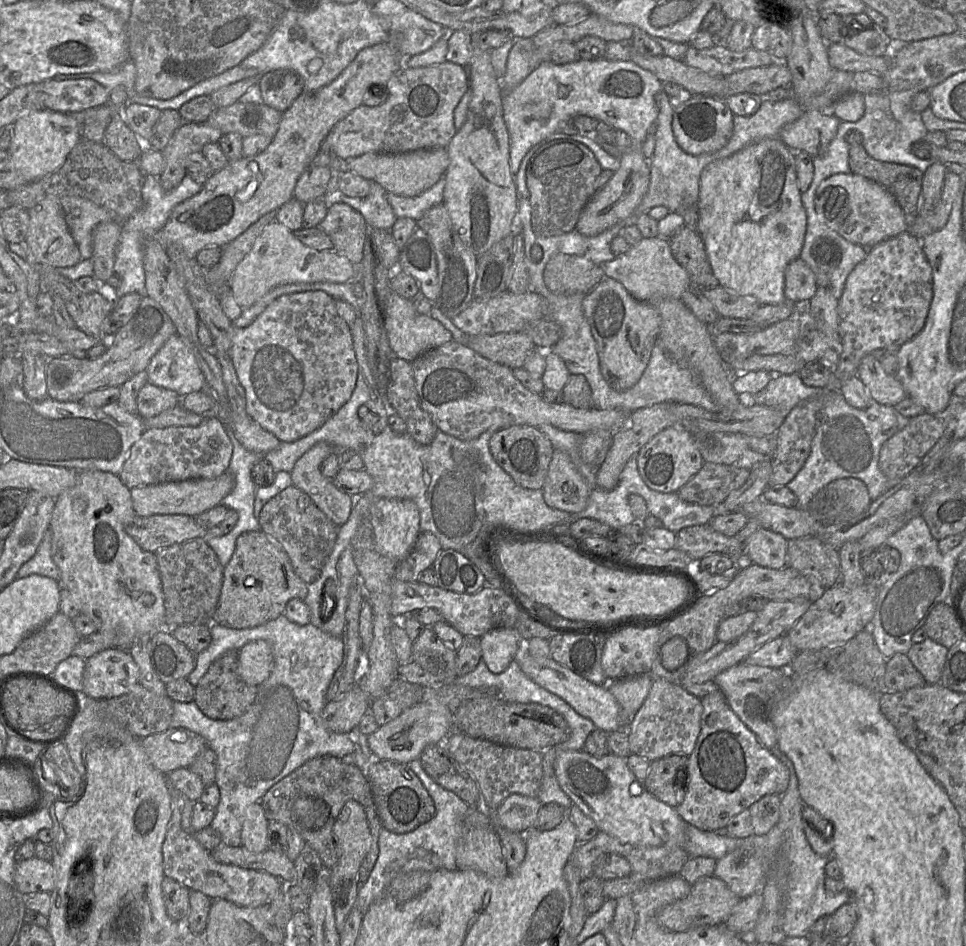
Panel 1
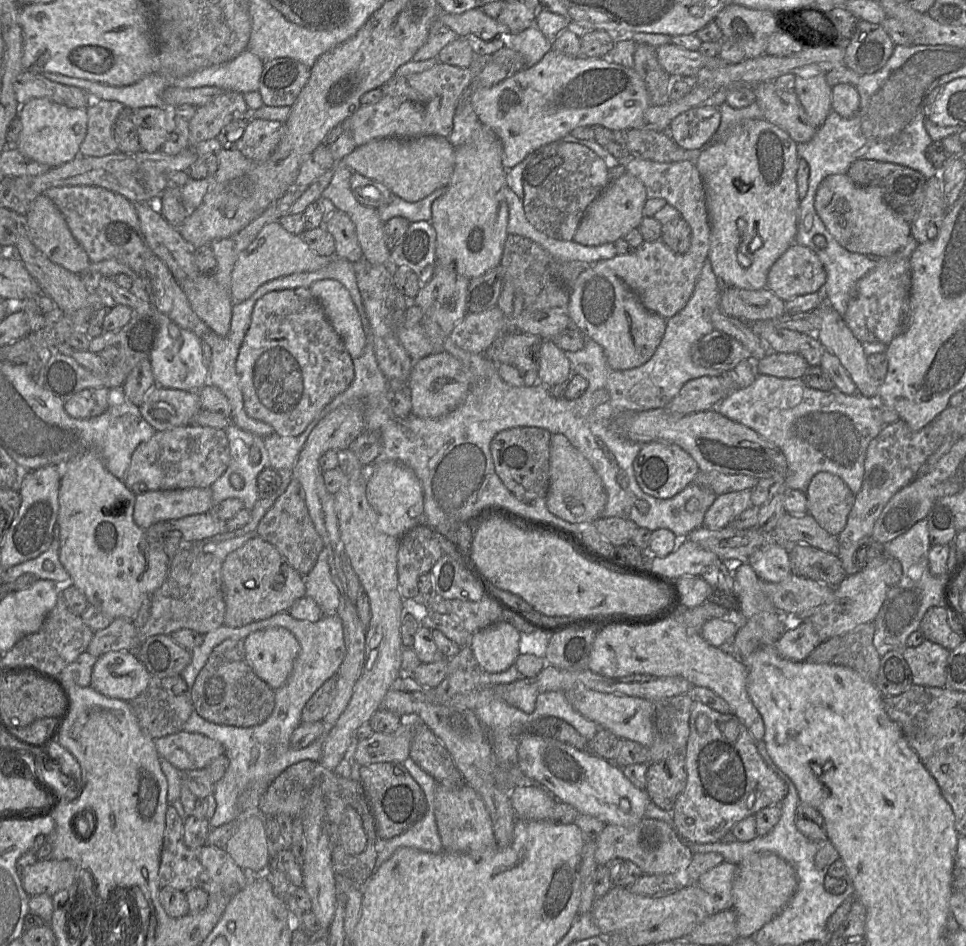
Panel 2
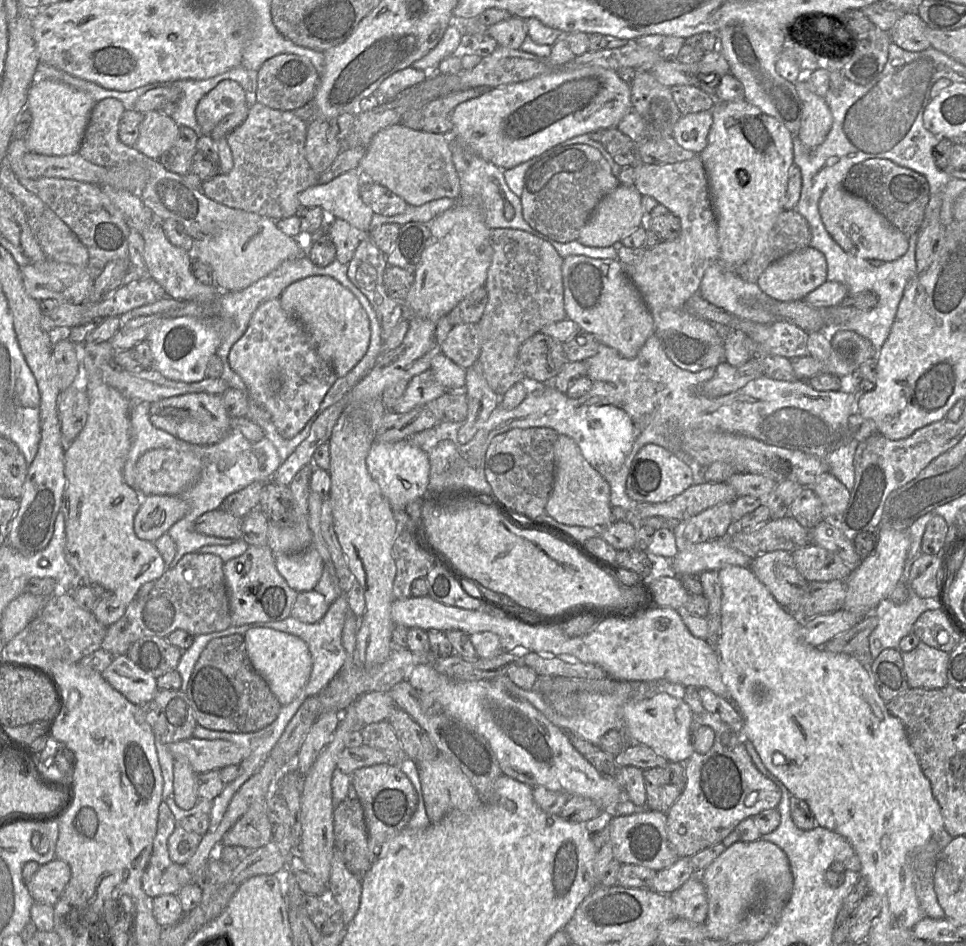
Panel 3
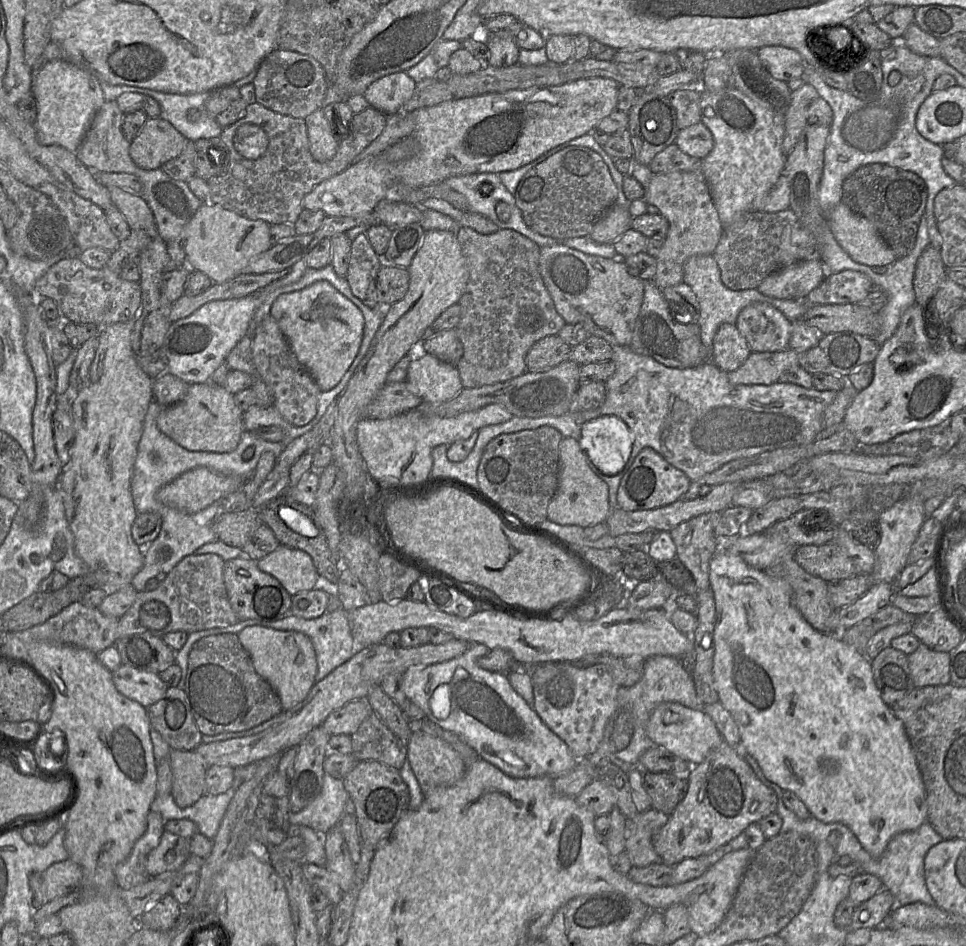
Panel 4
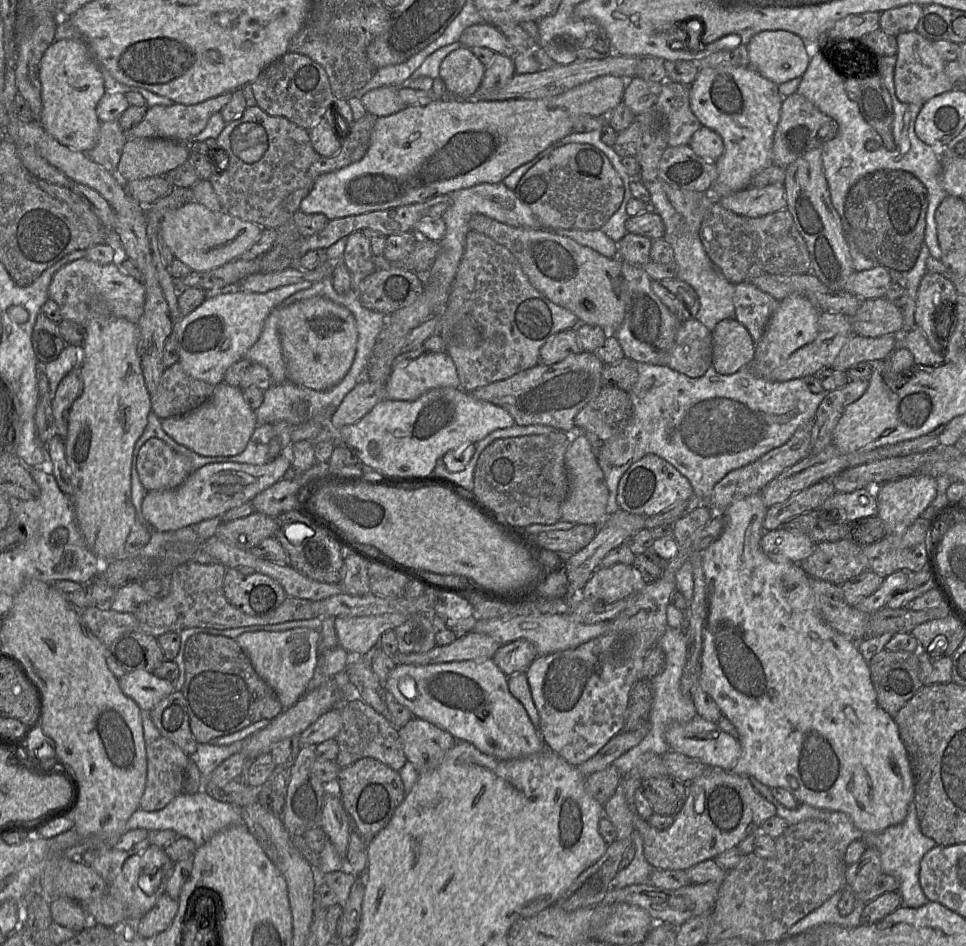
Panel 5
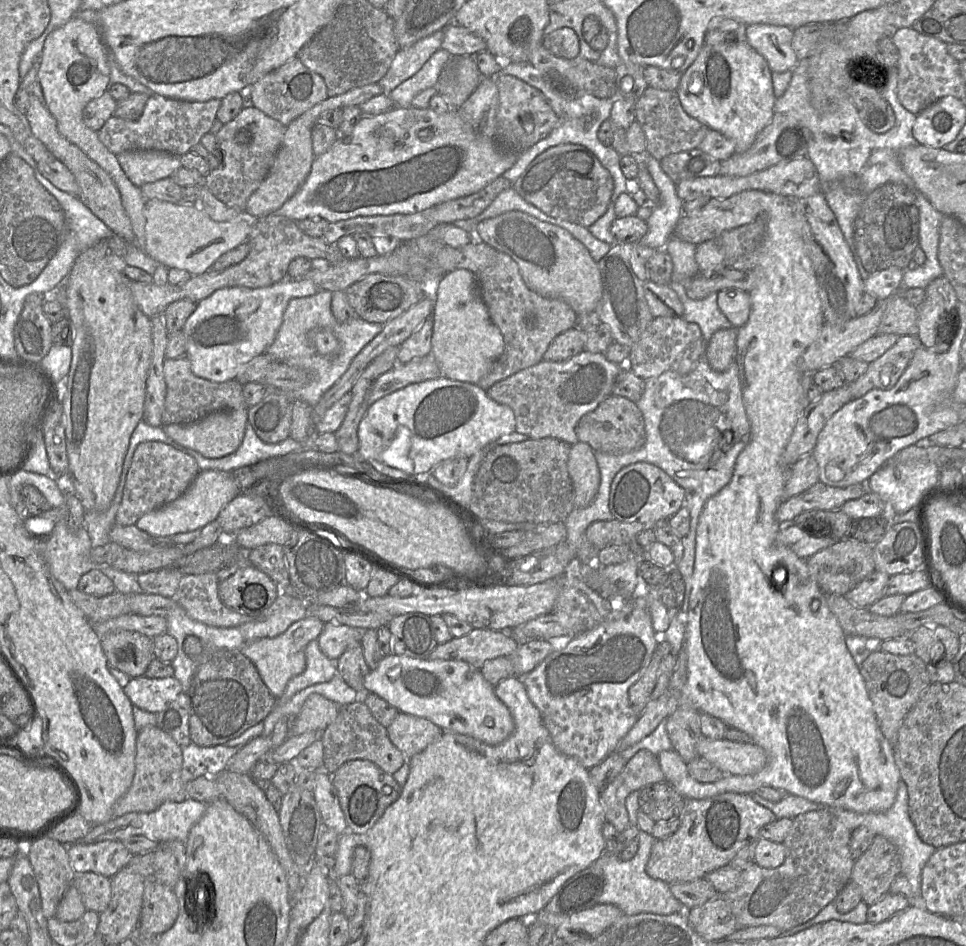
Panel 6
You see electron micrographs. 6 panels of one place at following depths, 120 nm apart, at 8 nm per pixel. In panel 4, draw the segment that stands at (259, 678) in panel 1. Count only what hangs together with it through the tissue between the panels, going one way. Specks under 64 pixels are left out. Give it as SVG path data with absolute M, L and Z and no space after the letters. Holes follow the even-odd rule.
M260 626L246 627L237 635L257 674L278 694L283 711L294 708L307 697L317 674L316 653L308 636L296 631L278 631Z

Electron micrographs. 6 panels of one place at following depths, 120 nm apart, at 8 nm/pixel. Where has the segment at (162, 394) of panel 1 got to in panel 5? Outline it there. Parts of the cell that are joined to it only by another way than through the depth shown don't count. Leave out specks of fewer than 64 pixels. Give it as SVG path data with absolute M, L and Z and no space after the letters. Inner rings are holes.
M223 381L214 385L213 392L198 408L170 418L161 419L164 432L177 443L201 456L234 456L246 448L257 425L255 410L245 402L243 390Z

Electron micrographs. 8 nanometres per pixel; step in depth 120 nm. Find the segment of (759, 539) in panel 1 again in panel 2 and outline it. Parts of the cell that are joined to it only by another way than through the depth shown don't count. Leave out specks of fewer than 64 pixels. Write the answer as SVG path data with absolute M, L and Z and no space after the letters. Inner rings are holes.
M772 543L755 551L747 562L761 580L781 582L793 573L789 546L791 545Z

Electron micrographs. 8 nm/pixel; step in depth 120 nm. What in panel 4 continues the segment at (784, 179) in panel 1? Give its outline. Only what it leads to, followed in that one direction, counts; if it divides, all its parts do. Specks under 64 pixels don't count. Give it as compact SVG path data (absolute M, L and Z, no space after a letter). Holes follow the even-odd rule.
M737 88L723 89L717 92L703 91L701 93L700 112L701 122L710 130L714 138L714 147L712 151L704 159L702 159L701 171L703 172L703 175L707 182L712 200L719 215L720 222L723 226L726 226L738 220L743 213L753 212L752 211L753 200L757 196L762 196L765 193L767 193L774 186L779 177L782 175L786 160L786 154L782 150L782 143L785 134L784 116L774 112L773 110L766 106L761 105L757 101L743 94Z

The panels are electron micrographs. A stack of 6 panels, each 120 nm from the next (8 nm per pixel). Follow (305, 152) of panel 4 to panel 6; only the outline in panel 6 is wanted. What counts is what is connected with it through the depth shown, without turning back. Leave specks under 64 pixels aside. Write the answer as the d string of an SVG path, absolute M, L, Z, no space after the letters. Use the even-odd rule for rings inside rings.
M243 107L236 117L224 123L215 134L221 162L205 175L203 184L227 206L245 211L249 197L269 174L285 130L285 125L257 107Z

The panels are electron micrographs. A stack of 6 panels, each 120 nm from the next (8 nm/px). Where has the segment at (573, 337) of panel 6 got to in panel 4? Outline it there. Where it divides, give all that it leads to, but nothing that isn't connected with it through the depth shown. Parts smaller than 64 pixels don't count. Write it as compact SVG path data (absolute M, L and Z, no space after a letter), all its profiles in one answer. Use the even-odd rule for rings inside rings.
M546 336L529 349L525 362L526 372L542 372L570 360L572 347L559 336Z

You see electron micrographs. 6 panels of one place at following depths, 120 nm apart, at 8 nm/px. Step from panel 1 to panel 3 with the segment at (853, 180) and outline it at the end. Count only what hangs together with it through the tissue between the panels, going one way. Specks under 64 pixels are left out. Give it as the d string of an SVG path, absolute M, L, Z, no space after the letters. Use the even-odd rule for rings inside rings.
M842 185L824 190L819 200L823 224L833 240L847 253L865 260L891 262L903 256L909 247L909 237L894 227L864 198L856 196Z

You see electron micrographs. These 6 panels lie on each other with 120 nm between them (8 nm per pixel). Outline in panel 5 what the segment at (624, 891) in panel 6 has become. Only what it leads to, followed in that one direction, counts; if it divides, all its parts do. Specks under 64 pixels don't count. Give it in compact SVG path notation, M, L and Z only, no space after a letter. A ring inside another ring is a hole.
M633 830L631 837L631 846L635 849L634 858L629 866L622 870L618 870L611 882L611 888L621 889L631 885L649 883L649 876L653 868L646 861L643 840L636 830Z

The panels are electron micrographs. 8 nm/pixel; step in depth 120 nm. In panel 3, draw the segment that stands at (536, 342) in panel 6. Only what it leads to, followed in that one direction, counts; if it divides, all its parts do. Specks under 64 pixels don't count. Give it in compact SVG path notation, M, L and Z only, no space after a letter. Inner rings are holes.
M512 228L491 229L493 257L484 284L488 302L477 326L480 333L480 353L477 362L490 388L499 396L504 395L526 375L521 368L518 353L521 345L550 323L564 320L564 288L562 278L563 257L548 242L523 230Z

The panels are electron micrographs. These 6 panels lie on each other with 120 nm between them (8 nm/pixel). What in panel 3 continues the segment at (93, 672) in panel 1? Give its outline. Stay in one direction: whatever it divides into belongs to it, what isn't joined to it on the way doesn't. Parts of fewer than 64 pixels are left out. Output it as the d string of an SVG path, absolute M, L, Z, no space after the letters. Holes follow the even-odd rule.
M126 654L115 656L102 677L129 702L141 706L158 692L157 678L132 662Z

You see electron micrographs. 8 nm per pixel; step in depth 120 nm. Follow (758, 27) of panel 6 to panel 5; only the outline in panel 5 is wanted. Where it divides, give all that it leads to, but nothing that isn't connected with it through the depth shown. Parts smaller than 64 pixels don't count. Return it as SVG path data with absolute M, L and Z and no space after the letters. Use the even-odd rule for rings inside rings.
M763 31L748 43L750 66L769 81L779 84L801 78L810 59L804 41L788 31Z

